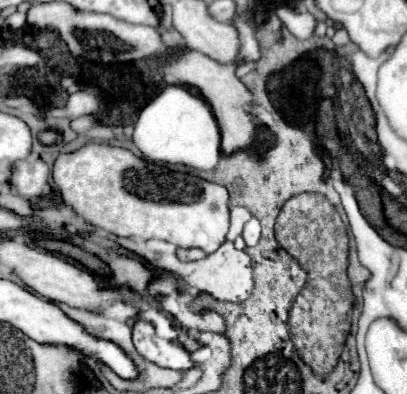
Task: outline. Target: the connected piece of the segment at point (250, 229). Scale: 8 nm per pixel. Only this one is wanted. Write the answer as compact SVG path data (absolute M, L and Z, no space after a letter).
M250 218L244 226L244 232L242 232L242 238L246 242L246 246L256 246L258 238L260 238L260 224L256 218Z

